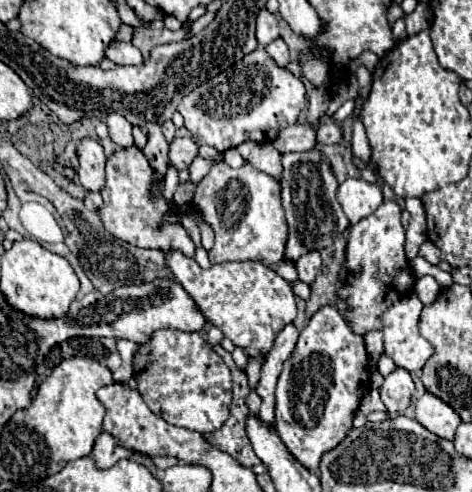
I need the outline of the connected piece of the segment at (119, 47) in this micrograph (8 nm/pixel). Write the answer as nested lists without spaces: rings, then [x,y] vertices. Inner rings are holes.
[[[113,41],[113,45],[107,45],[105,57],[117,65],[141,65],[143,63],[143,55],[139,53],[139,49],[123,41]]]

